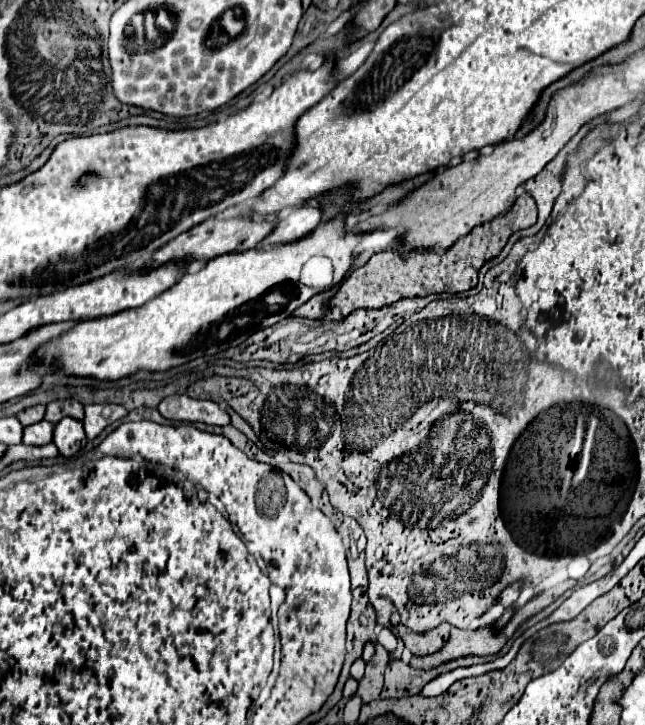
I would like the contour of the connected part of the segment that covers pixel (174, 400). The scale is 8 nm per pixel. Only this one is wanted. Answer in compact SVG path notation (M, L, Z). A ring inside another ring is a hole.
M173 394L161 400L159 412L175 422L205 422L215 426L227 426L229 414L213 400L199 400L187 394Z

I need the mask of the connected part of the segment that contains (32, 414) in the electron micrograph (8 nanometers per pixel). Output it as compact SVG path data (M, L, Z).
M43 404L25 408L25 410L21 410L21 412L17 414L17 418L19 418L19 422L21 422L23 426L29 426L29 424L35 424L35 422L43 420L43 416L45 416L45 406L43 406Z

